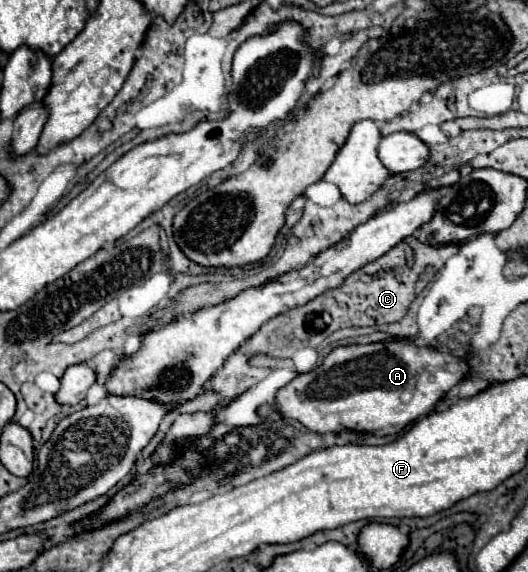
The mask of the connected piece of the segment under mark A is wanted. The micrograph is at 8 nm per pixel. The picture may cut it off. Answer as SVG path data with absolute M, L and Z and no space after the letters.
M374 342L374 344L354 344L354 346L338 346L334 348L324 362L312 372L298 374L292 382L280 388L274 396L274 402L258 406L256 414L264 420L274 410L282 414L286 420L298 420L304 428L316 434L340 434L344 430L368 432L374 436L400 434L408 424L432 412L432 408L440 402L442 394L448 392L454 384L458 384L468 372L464 358L456 358L450 352L438 352L430 346L418 348L408 342Z

